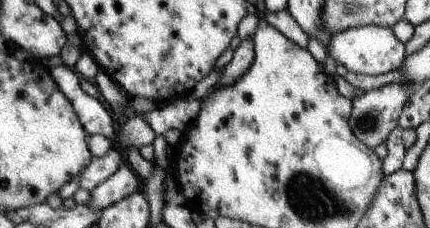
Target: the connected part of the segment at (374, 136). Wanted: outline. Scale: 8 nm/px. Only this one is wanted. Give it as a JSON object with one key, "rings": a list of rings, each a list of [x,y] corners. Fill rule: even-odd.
{"rings":[[[404,82],[402,84],[386,84],[375,90],[364,91],[362,96],[354,97],[351,100],[351,110],[347,121],[354,137],[362,142],[366,148],[372,150],[384,143],[388,134],[397,127],[398,116],[400,116],[402,106],[406,104],[412,89]]]}

